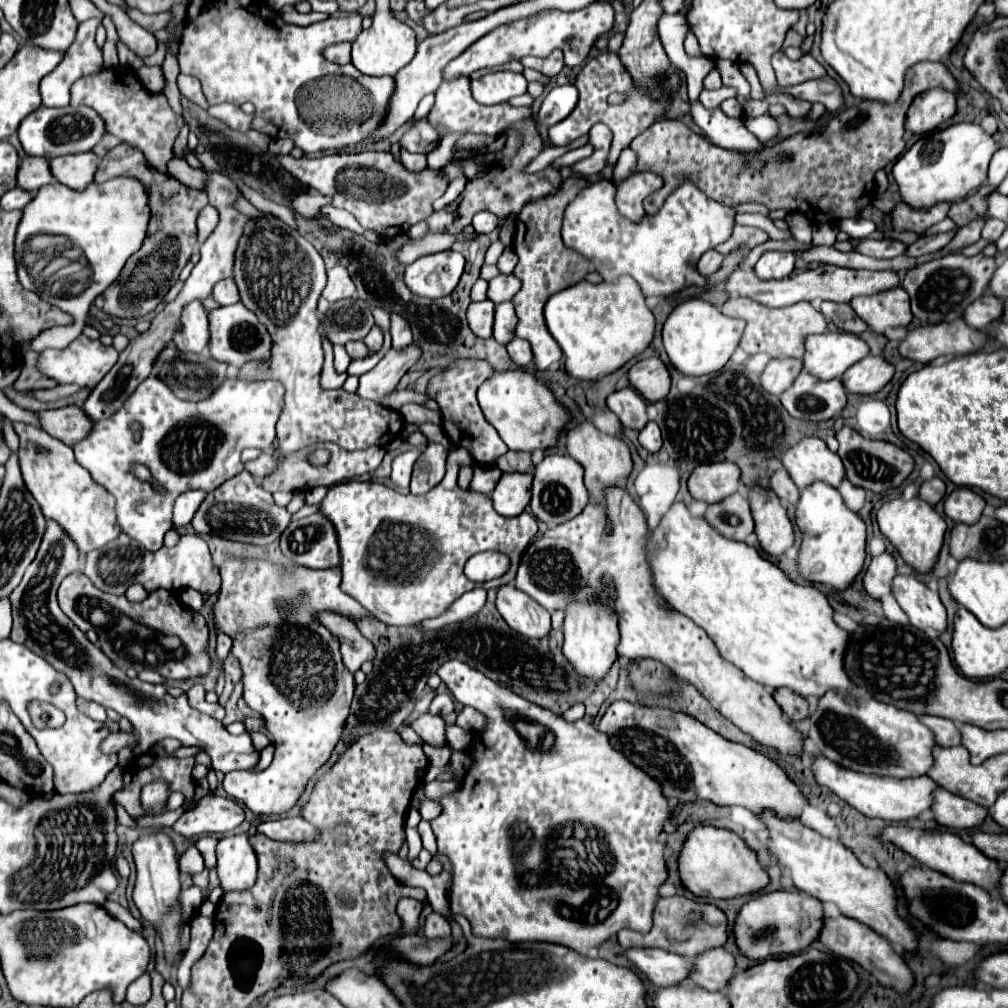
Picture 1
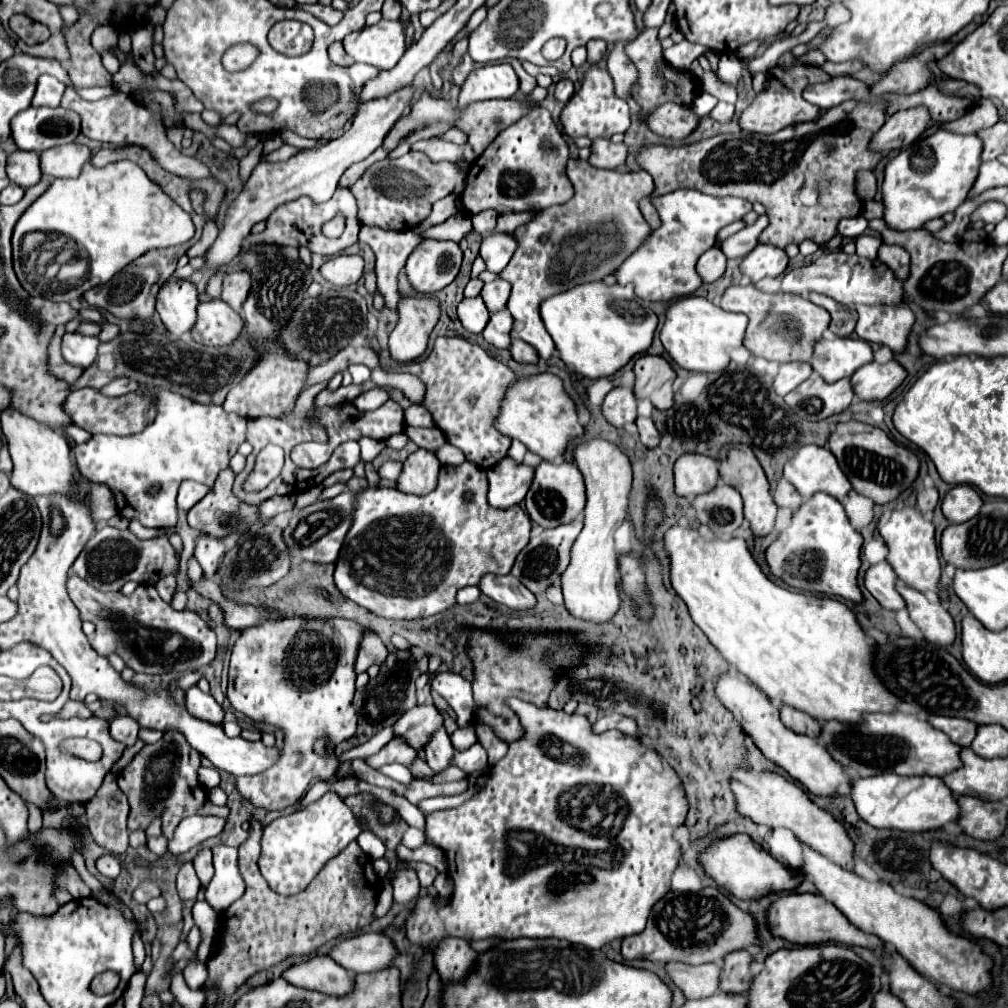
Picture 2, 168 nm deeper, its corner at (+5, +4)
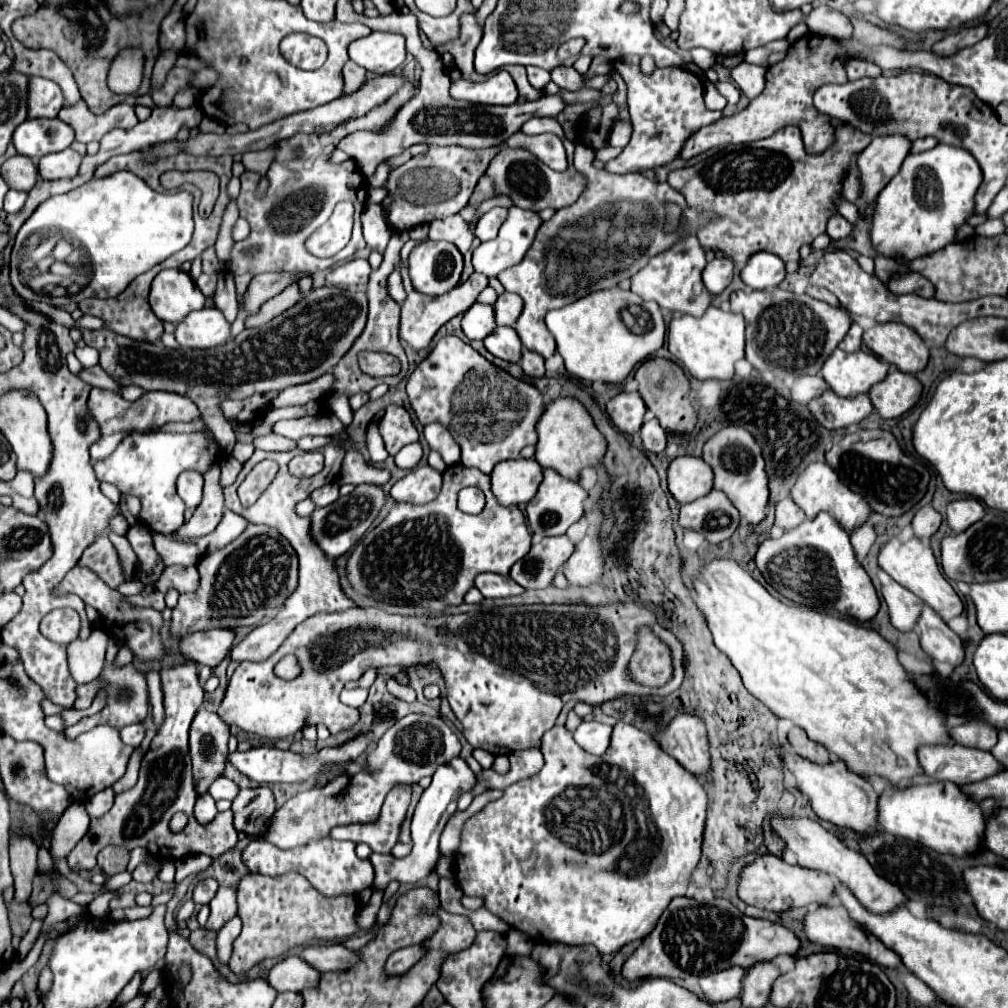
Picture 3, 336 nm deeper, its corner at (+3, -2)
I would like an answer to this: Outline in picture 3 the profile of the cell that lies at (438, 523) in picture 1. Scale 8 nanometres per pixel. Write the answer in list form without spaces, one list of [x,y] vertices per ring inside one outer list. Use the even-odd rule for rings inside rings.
[[[455,464],[447,468],[443,488],[433,502],[423,506],[413,506],[405,502],[395,504],[387,514],[387,518],[383,520],[383,526],[377,526],[375,530],[369,530],[369,534],[363,536],[363,540],[355,546],[349,558],[347,576],[353,588],[365,596],[385,600],[387,604],[405,604],[405,606],[419,604],[419,608],[423,608],[427,614],[437,614],[447,606],[461,604],[463,596],[469,592],[469,588],[473,588],[473,580],[477,574],[495,572],[507,576],[511,566],[529,552],[529,546],[531,546],[531,534],[521,510],[517,506],[501,506],[499,502],[495,502],[489,476],[485,476],[481,470]],[[465,486],[477,486],[485,494],[485,508],[477,516],[465,514],[457,508],[457,492]]]

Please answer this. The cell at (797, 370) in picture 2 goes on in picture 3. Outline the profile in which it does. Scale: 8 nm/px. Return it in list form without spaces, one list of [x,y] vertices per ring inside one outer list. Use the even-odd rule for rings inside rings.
[[[819,374],[817,376],[799,376],[791,390],[791,398],[799,404],[807,404],[807,402],[811,402],[811,398],[817,398],[827,388],[829,388],[827,382]]]

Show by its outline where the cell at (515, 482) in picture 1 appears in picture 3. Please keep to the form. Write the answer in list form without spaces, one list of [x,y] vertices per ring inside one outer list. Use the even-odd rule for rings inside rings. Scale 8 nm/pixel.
[[[535,458],[505,460],[491,472],[493,494],[503,506],[527,504],[543,480],[543,468]]]

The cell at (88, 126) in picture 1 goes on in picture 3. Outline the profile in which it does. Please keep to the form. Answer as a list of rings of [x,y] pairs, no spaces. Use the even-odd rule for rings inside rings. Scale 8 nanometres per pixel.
[[[29,118],[17,126],[13,144],[21,156],[41,158],[51,152],[61,152],[73,142],[71,128],[59,118]]]

